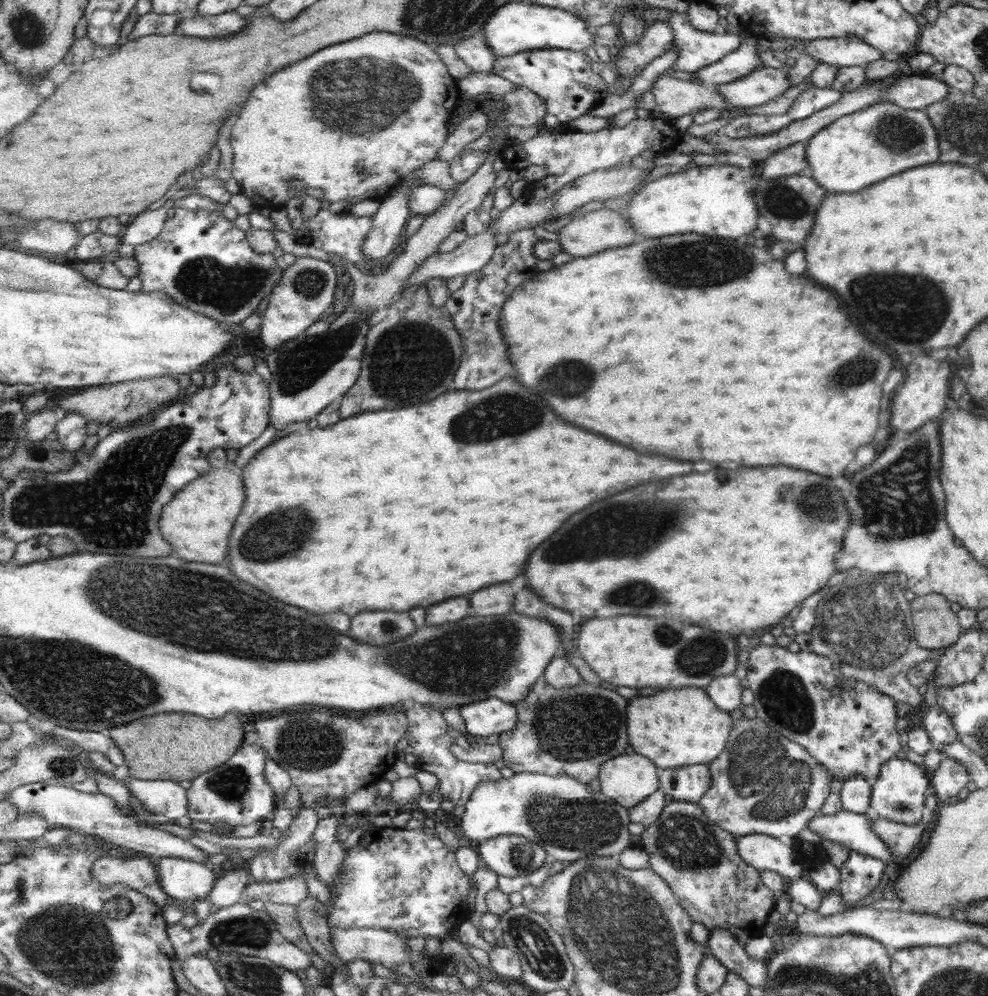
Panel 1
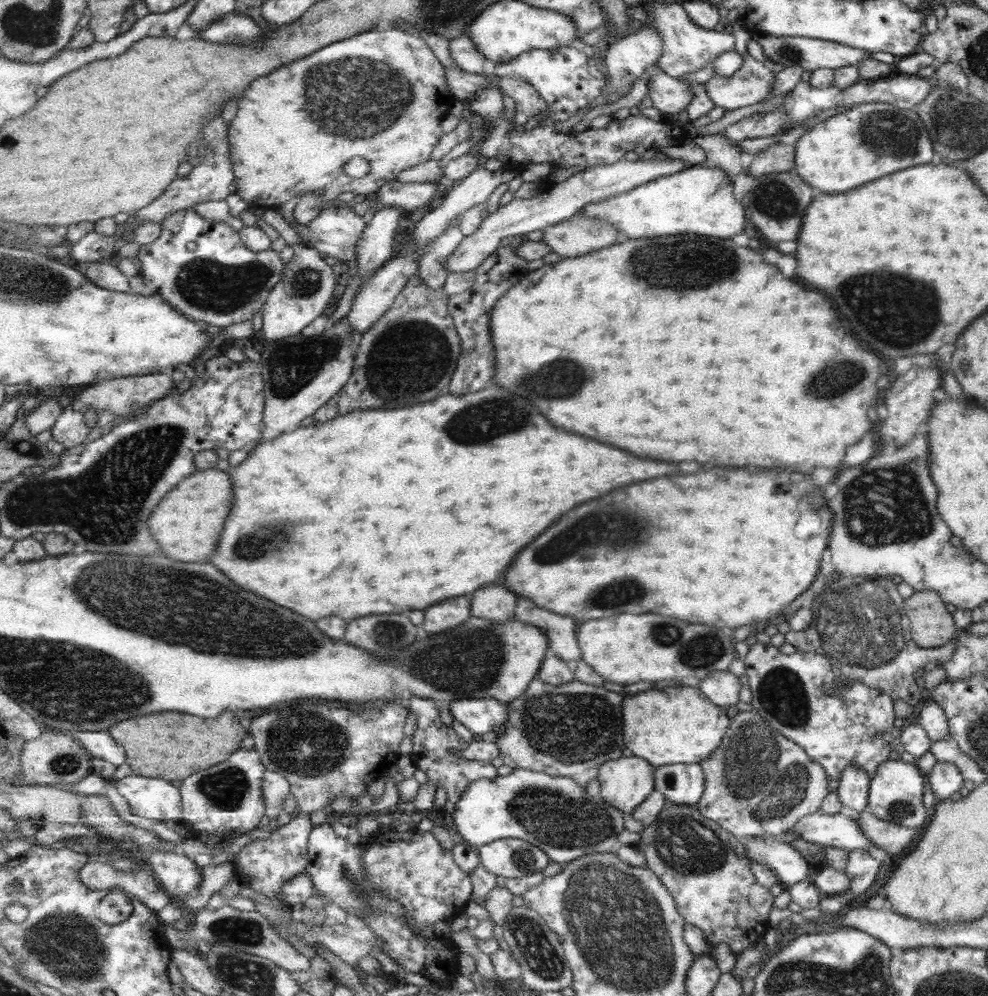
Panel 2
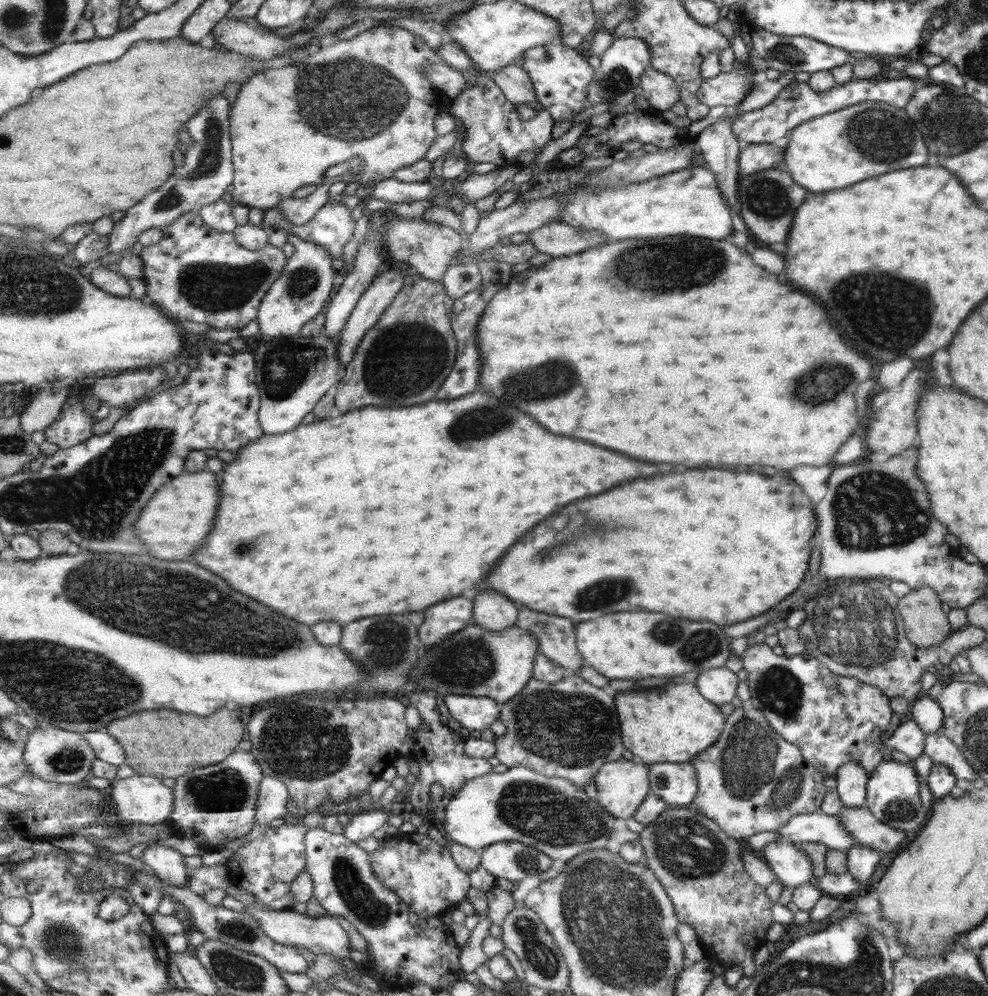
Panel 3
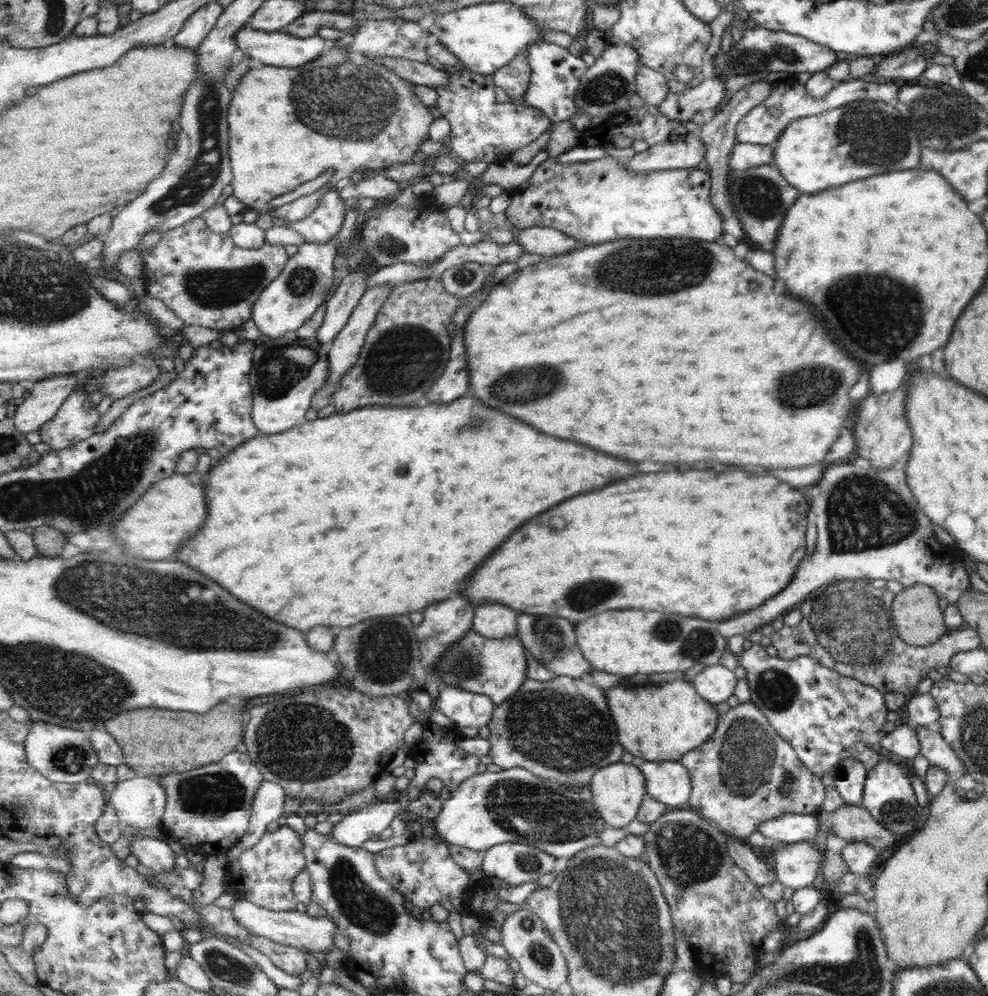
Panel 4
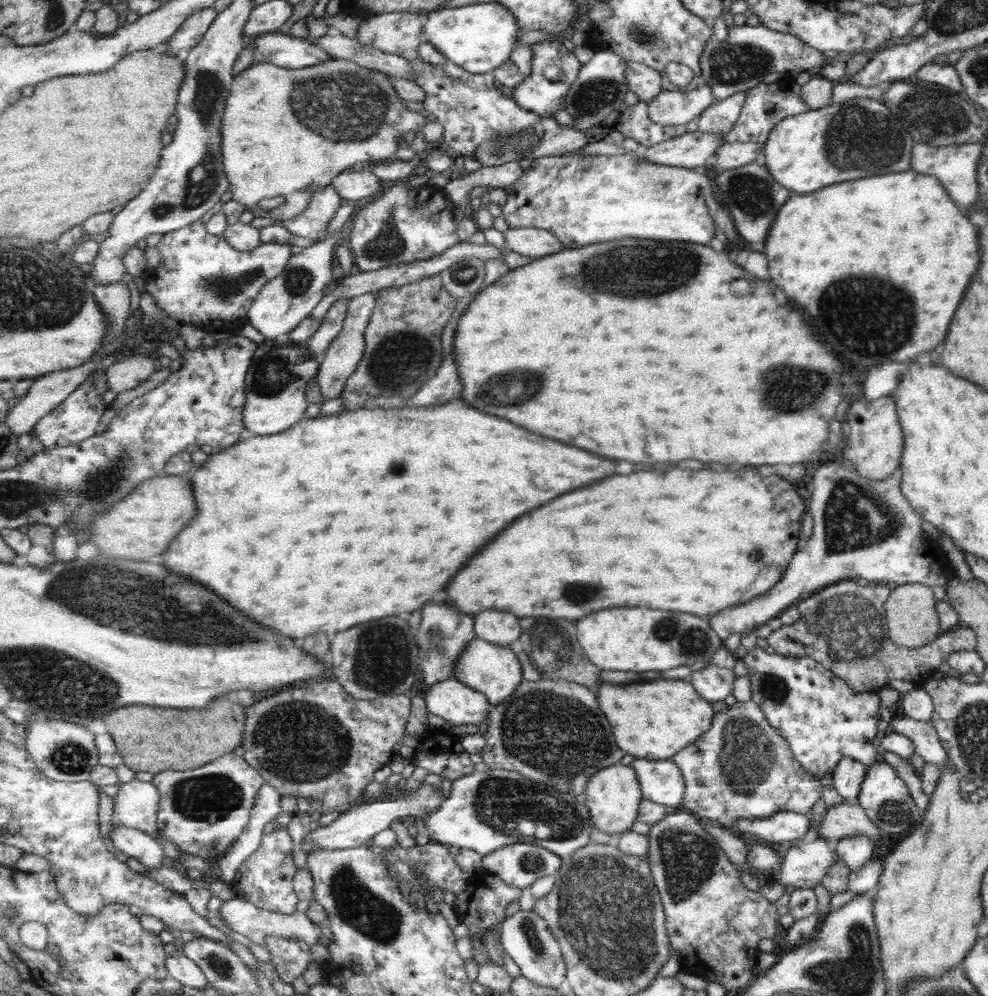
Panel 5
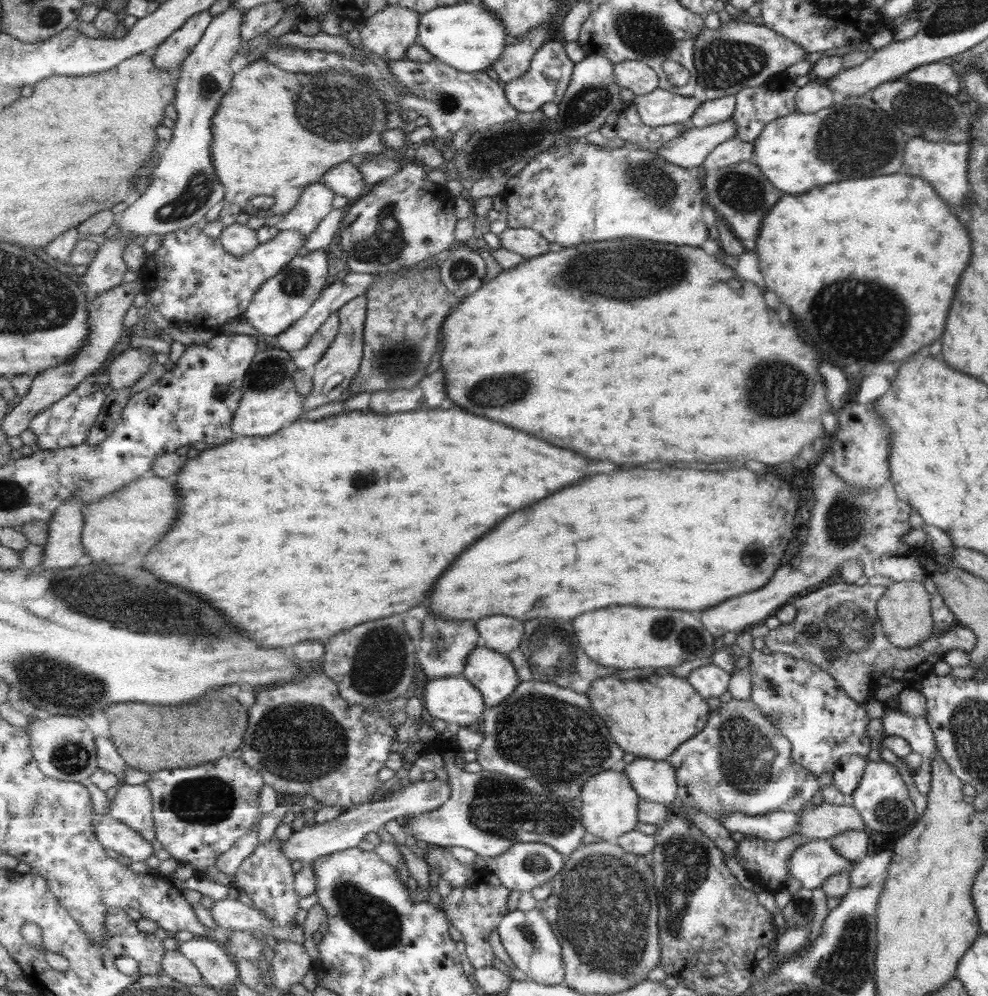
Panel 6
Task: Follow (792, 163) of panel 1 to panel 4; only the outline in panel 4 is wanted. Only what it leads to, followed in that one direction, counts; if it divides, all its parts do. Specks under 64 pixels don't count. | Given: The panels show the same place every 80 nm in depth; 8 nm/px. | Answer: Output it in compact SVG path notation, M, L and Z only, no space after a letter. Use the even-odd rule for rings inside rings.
M733 143L727 159L730 170L745 170L754 166L772 164L770 144Z

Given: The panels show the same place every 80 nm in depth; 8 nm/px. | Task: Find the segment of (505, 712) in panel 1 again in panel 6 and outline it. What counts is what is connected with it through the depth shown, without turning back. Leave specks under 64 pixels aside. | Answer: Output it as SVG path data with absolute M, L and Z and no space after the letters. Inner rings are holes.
M462 675L428 681L422 703L426 717L462 727L477 723L488 708L485 696Z

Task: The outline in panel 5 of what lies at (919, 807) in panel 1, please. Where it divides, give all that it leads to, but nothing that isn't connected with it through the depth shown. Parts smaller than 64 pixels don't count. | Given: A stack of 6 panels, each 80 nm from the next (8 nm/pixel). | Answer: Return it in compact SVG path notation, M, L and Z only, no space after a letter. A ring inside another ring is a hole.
M884 761L875 762L875 764L865 768L856 799L857 805L863 809L867 819L873 823L873 827L877 827L883 834L909 832L914 826L919 826L924 817L923 812L911 800L906 784L895 774L893 768Z

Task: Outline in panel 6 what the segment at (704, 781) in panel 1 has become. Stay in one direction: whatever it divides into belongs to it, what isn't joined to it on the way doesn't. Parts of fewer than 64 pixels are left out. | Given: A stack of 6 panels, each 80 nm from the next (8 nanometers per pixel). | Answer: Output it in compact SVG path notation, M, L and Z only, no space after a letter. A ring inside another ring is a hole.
M639 757L621 767L643 800L671 808L679 802L677 771L669 762Z

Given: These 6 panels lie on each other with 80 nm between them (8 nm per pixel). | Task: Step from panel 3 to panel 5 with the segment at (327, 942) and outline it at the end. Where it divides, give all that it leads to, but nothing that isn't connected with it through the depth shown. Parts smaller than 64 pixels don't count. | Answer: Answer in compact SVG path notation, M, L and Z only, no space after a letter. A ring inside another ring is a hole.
M237 896L234 899L224 901L219 908L218 914L222 917L222 921L226 922L233 931L247 936L257 944L263 944L263 940L266 940L269 935L291 940L295 940L295 937L297 937L309 946L319 944L319 938L321 938L321 928L318 927L321 924L315 924L305 913L300 911L293 914L273 912L259 908L247 899L241 899Z

